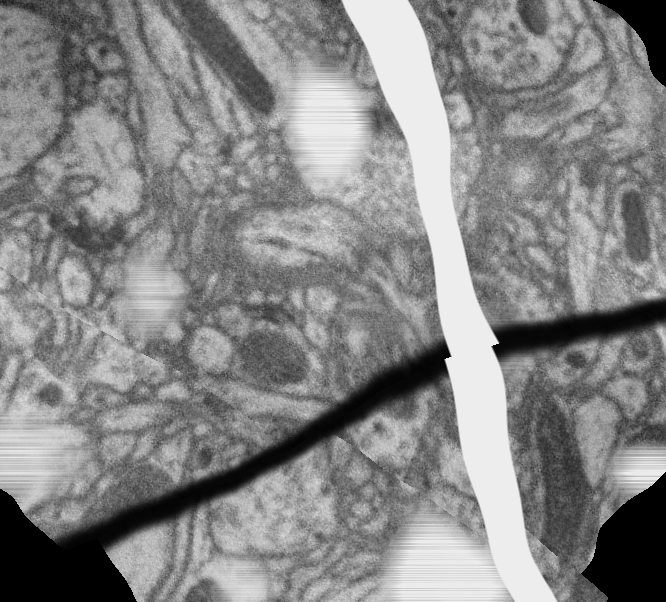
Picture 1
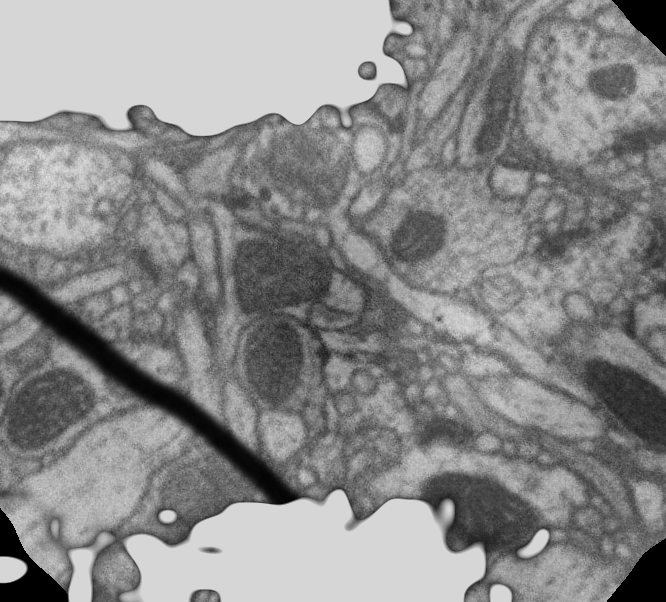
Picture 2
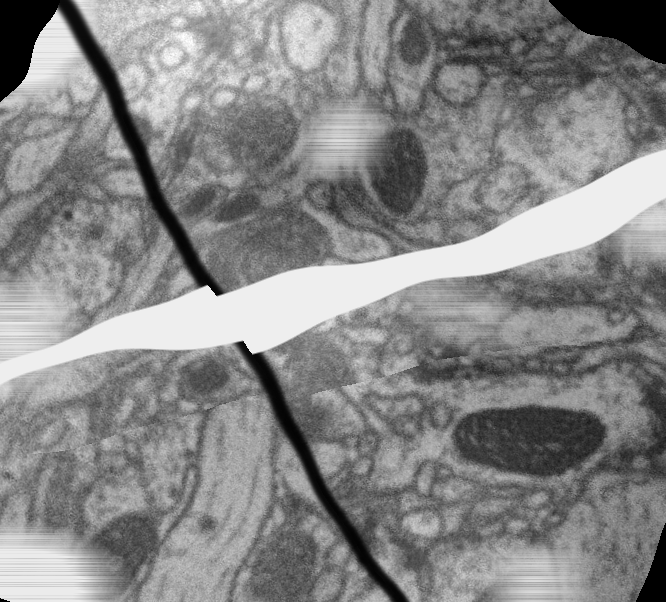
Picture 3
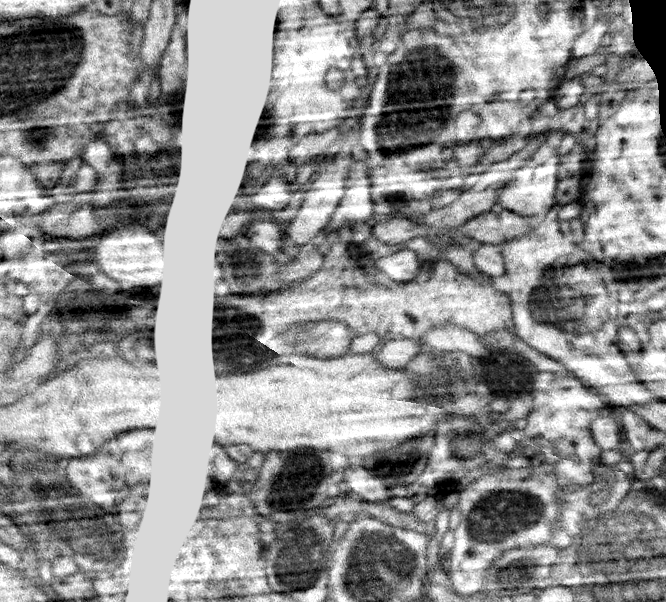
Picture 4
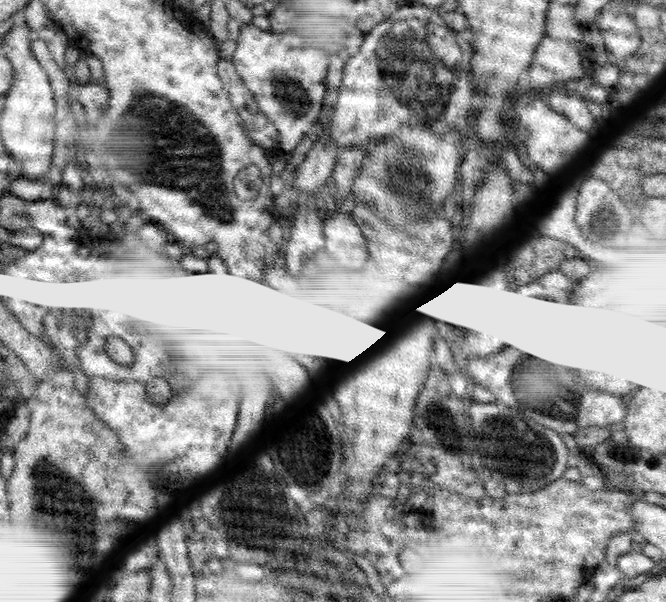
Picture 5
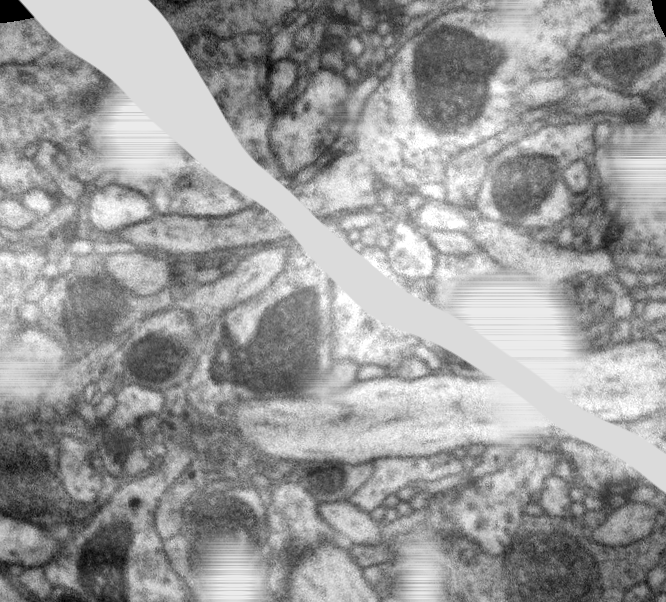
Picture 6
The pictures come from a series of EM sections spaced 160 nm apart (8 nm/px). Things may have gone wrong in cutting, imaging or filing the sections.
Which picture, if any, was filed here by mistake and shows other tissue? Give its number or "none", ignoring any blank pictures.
none

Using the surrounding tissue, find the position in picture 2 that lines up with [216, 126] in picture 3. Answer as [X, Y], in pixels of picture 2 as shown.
[279, 135]

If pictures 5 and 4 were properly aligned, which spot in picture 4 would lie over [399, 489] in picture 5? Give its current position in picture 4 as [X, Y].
[227, 452]

